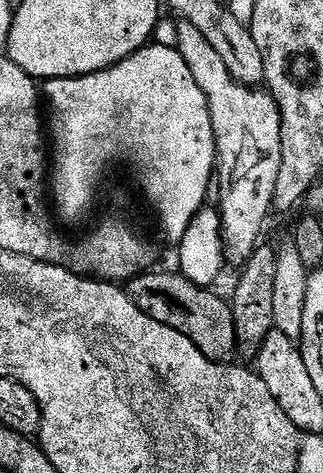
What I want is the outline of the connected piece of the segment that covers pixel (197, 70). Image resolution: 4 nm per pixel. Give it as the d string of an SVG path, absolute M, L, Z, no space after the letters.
M181 19L176 21L176 27L175 49L186 59L186 67L190 67L194 83L202 87L202 95L206 95L210 107L216 140L216 173L221 179L218 208L224 228L224 255L231 264L233 261L240 267L258 247L268 213L273 212L274 187L278 187L278 167L282 167L280 108L271 92L239 85L234 75L226 71L226 63L222 63L218 51L198 32L198 27Z

